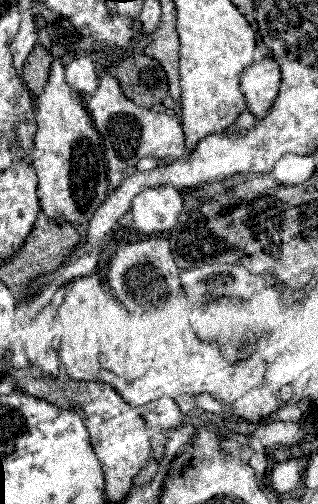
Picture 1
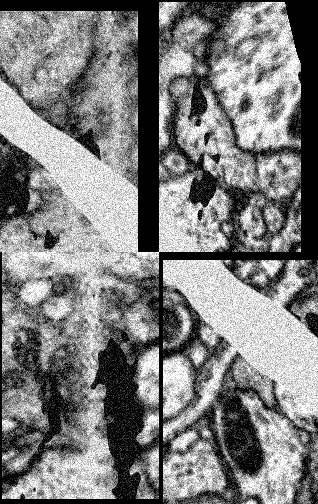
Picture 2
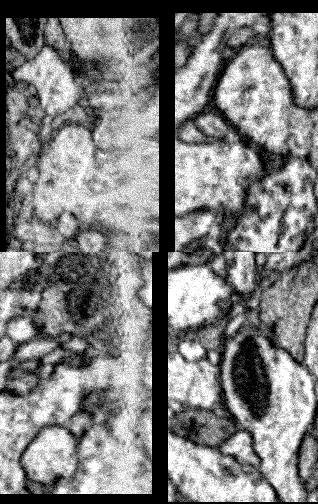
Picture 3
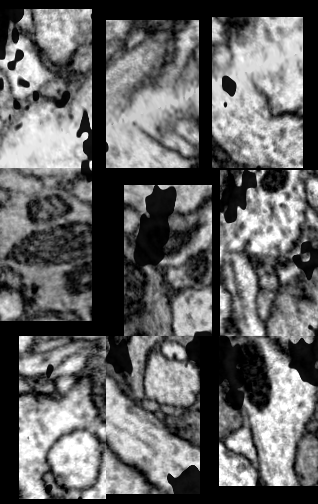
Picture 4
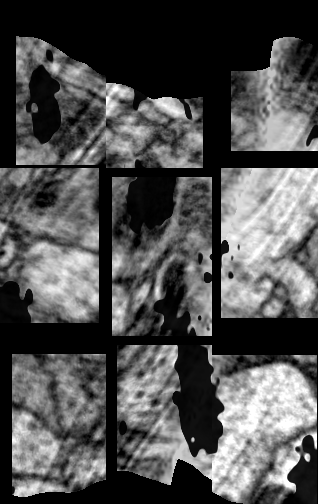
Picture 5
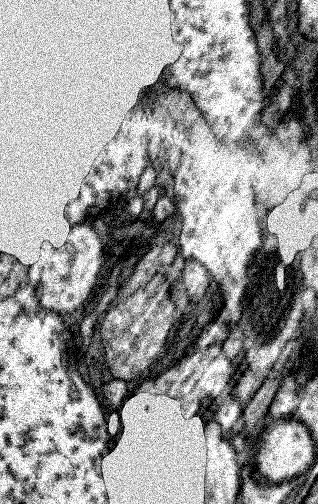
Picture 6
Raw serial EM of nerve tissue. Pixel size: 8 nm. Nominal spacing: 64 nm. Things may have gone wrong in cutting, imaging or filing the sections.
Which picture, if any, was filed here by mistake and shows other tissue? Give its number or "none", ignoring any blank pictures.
6

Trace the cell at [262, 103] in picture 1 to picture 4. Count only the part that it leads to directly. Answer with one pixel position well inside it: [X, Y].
[75, 460]

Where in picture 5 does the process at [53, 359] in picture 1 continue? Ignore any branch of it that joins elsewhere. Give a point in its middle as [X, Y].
[141, 449]

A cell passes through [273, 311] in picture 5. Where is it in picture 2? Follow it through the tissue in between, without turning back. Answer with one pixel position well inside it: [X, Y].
[176, 162]

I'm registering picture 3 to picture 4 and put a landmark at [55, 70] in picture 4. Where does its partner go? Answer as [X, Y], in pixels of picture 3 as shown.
[86, 91]

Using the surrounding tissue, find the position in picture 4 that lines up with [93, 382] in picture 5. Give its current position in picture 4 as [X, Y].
[264, 285]

